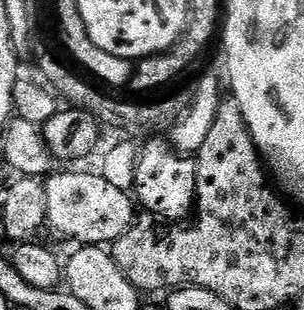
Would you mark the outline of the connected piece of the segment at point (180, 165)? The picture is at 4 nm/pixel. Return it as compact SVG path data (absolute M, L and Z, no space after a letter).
M162 136L150 138L139 149L139 166L135 169L133 197L143 205L150 216L164 223L183 223L192 216L196 208L197 171L190 156L179 153L170 140Z

